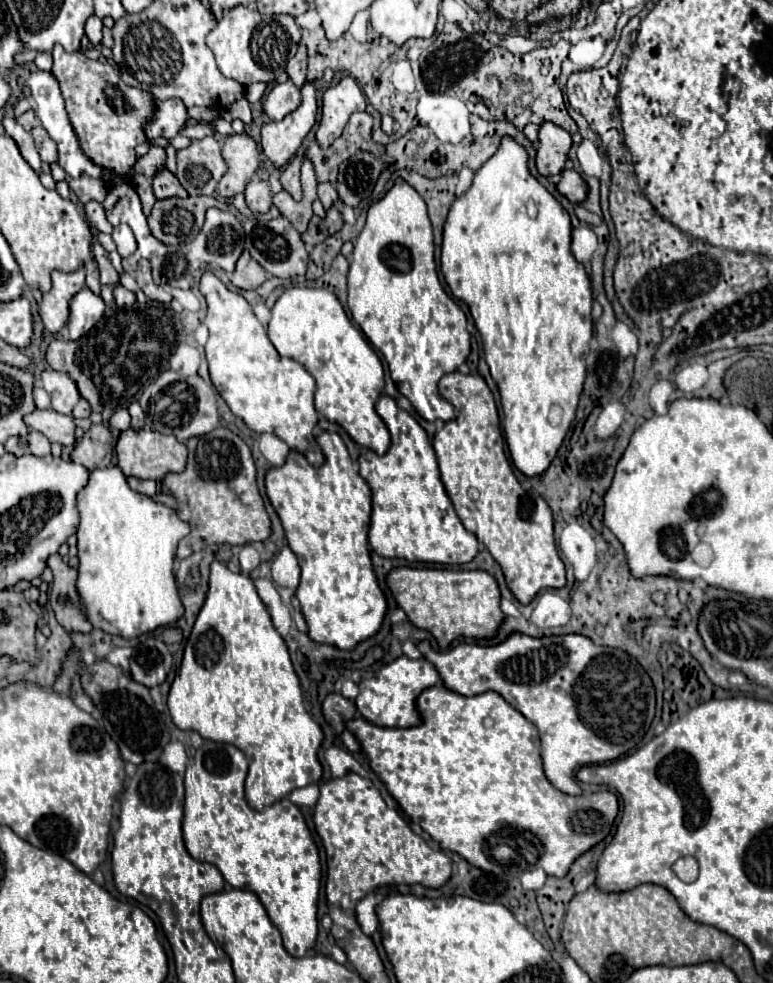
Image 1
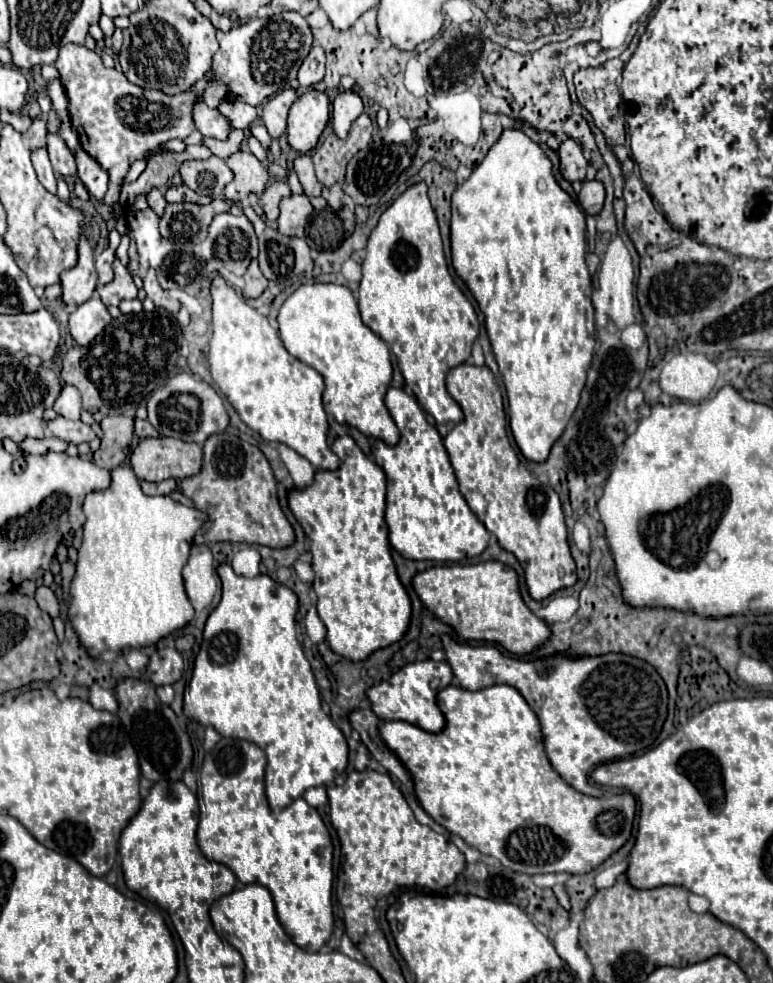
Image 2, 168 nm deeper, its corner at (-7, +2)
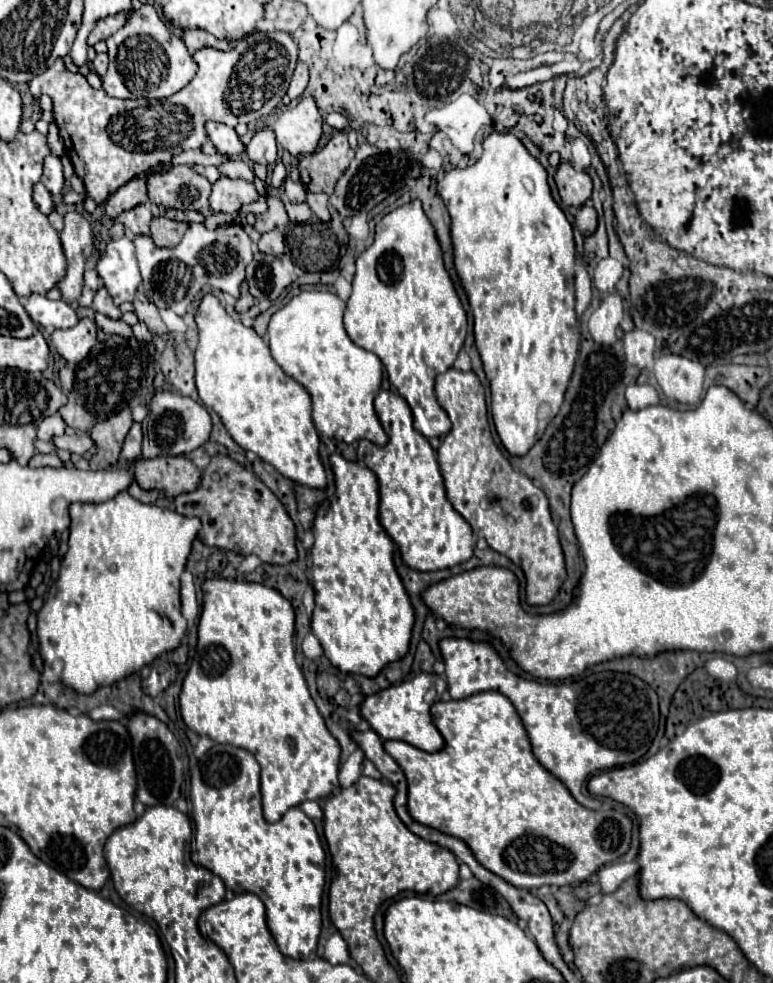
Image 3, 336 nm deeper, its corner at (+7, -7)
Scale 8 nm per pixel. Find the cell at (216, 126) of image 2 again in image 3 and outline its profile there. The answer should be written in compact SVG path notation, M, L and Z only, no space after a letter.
M208 121L208 123L206 123L206 133L208 133L208 141L210 141L220 153L238 155L238 153L244 151L244 145L240 143L240 137L238 137L236 131L234 131L232 127L228 127L228 125Z

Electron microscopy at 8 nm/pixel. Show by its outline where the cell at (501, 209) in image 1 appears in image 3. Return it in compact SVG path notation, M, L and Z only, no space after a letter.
M492 133L484 141L482 157L466 169L446 173L438 193L450 213L454 269L472 309L476 349L490 381L494 427L506 451L522 457L556 417L578 355L572 225L552 199L546 169L510 133Z

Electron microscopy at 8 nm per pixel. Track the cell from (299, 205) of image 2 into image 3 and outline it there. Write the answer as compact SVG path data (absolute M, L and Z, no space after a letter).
M280 227L264 233L258 241L258 249L264 253L274 253L274 255L282 255L284 253L284 233Z

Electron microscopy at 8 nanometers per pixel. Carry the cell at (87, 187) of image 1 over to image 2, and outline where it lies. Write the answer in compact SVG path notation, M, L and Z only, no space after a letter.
M48 134L48 154L54 166L54 172L60 176L74 176L76 174L76 160L70 148L58 134Z

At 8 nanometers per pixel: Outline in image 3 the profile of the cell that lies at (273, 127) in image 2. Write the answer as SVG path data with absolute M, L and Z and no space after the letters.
M270 127L256 131L252 141L246 147L248 157L256 163L262 163L262 165L272 165L276 161L276 149L278 149L276 137Z

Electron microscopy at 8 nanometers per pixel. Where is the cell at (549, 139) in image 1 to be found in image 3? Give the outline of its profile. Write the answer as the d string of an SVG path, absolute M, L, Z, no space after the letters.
M562 161L556 169L556 175L554 175L554 181L556 181L556 187L558 187L558 193L560 193L560 199L566 203L566 205L572 205L572 207L580 207L584 205L584 201L590 197L592 193L592 179L588 177L588 173L580 173L576 171L570 163Z

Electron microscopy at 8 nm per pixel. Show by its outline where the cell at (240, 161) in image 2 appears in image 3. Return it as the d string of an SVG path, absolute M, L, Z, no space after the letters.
M222 175L214 185L212 185L212 195L210 195L210 209L214 213L236 213L242 205L252 203L258 199L258 191L254 189L252 183L246 179L230 179Z

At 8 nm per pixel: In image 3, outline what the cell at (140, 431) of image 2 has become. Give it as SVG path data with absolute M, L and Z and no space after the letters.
M134 423L130 433L126 435L126 441L122 445L122 453L120 453L124 459L128 461L136 461L140 459L142 455L142 429L140 429L140 423Z

